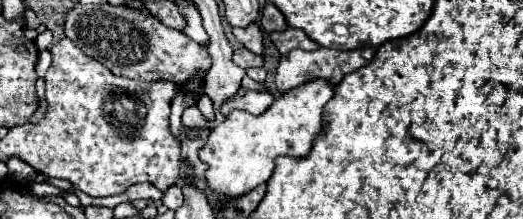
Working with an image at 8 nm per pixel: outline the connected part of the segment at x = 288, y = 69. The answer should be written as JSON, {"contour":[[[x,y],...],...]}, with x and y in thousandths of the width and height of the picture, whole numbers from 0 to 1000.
{"contour":[[[608,219],[600,237],[585,228],[558,228],[535,265],[532,320],[528,320],[528,393],[535,420],[547,420],[554,402],[566,402],[597,356],[627,356],[635,384],[646,384],[662,338],[700,301],[715,265],[715,219],[677,219],[677,228],[627,228]]]}

